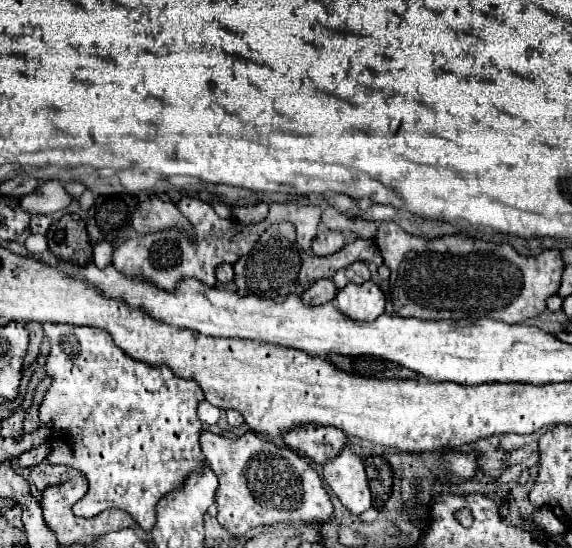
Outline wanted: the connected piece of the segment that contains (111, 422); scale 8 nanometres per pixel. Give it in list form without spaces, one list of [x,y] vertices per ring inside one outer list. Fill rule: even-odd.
[[[44,324],[44,332],[50,338],[52,350],[46,360],[46,374],[52,378],[52,386],[40,406],[42,424],[54,422],[54,434],[50,438],[52,452],[50,464],[68,464],[82,472],[88,482],[88,494],[72,508],[74,516],[94,518],[106,508],[120,508],[132,516],[132,520],[150,530],[156,522],[156,504],[162,496],[184,486],[192,472],[200,472],[204,456],[198,444],[202,434],[202,422],[196,416],[198,402],[204,400],[202,388],[194,380],[182,380],[164,366],[150,366],[146,362],[130,358],[120,350],[106,330],[90,326],[70,324]]]

